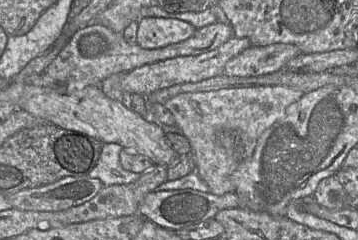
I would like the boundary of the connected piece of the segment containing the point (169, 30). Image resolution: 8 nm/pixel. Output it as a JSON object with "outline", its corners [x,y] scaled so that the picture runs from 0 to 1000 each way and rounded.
{"outline":[[[391,75],[380,183],[402,204],[441,204],[531,158],[550,121],[514,88],[461,75]]]}

